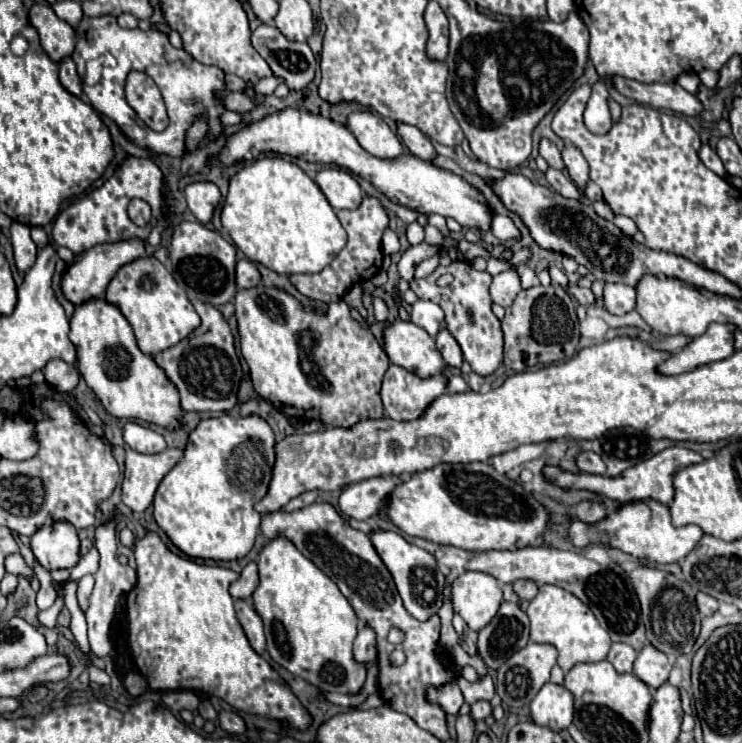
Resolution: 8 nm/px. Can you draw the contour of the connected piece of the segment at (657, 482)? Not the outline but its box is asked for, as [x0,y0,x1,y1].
[545,447,701,505]

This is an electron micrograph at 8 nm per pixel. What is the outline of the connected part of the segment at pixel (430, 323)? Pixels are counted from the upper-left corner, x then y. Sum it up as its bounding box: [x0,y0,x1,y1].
[411,299,443,337]

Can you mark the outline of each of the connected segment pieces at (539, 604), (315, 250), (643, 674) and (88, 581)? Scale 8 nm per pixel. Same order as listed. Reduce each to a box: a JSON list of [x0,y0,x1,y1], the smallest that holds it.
[[527,585,609,673],[221,157,347,275],[633,645,671,689],[77,575,93,611]]

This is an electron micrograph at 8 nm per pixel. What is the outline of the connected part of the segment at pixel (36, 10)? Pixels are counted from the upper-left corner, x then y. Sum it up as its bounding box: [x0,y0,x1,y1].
[29,3,75,63]

